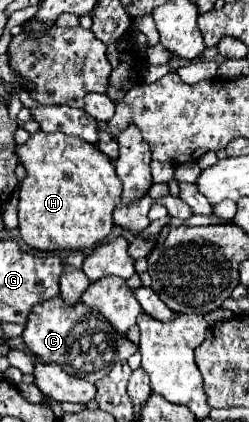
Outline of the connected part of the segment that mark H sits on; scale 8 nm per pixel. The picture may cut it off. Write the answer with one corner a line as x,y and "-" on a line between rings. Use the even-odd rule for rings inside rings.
34,133
24,145
16,147
16,153
26,167
26,179
20,185
20,201
18,201
18,229
22,239
38,251
82,251
92,249
102,243
112,233
112,211
120,205
122,183
116,177
114,165
108,155
98,151
96,145
86,143
78,137
62,135
62,133

